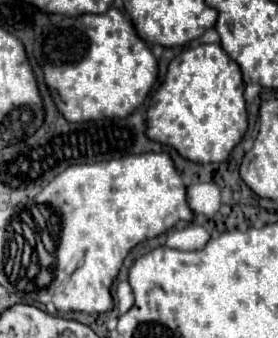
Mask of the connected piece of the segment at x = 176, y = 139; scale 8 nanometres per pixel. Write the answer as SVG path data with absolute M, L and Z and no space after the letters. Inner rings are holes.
M198 44L194 48L186 48L170 62L166 80L150 98L148 136L160 144L176 148L184 158L192 162L224 162L248 128L244 86L246 84L242 80L240 66L228 58L220 44Z

